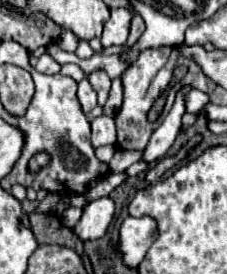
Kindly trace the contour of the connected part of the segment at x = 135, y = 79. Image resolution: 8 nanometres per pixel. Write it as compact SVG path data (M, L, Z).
M149 48L143 50L139 54L139 58L125 70L123 78L123 106L121 110L115 114L115 124L117 124L117 146L121 150L143 150L149 142L151 132L155 130L157 124L147 122L147 112L153 104L153 100L161 94L161 88L153 88L153 80L157 78L157 74L167 66L169 58L171 58L173 48Z

